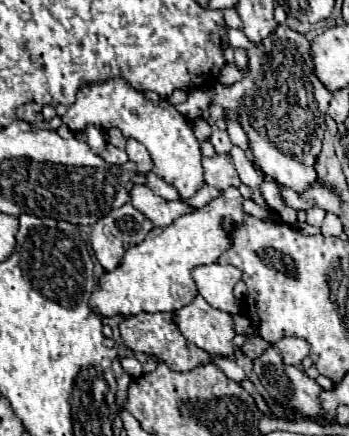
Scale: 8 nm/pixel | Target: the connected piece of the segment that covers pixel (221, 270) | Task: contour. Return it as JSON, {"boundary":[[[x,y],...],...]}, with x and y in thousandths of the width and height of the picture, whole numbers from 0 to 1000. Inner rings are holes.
{"boundary":[[[593,606],[553,615],[553,642],[570,674],[610,702],[656,720],[685,716],[685,693],[668,679],[668,656],[691,642],[691,619],[673,610]]]}

